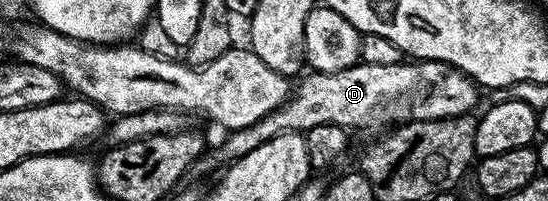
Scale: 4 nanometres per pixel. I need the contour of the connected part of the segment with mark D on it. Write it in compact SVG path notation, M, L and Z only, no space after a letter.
M360 61L349 69L341 69L341 73L316 71L304 74L299 81L299 88L296 91L294 88L293 94L283 106L245 129L230 132L223 147L217 148L212 155L207 153L200 157L195 162L194 174L207 175L214 167L222 168L236 163L241 157L253 153L257 145L278 135L305 133L317 125L341 125L354 129L386 107L389 114L407 114L412 120L448 119L454 115L474 112L475 102L479 99L474 79L456 67L450 67L448 63L430 61L404 61L388 67Z

